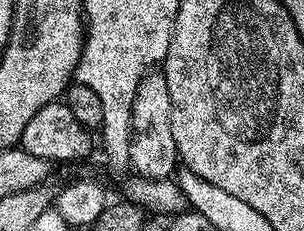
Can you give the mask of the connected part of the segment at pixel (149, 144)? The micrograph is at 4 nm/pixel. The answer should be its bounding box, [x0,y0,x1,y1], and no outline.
[130,71,179,178]

